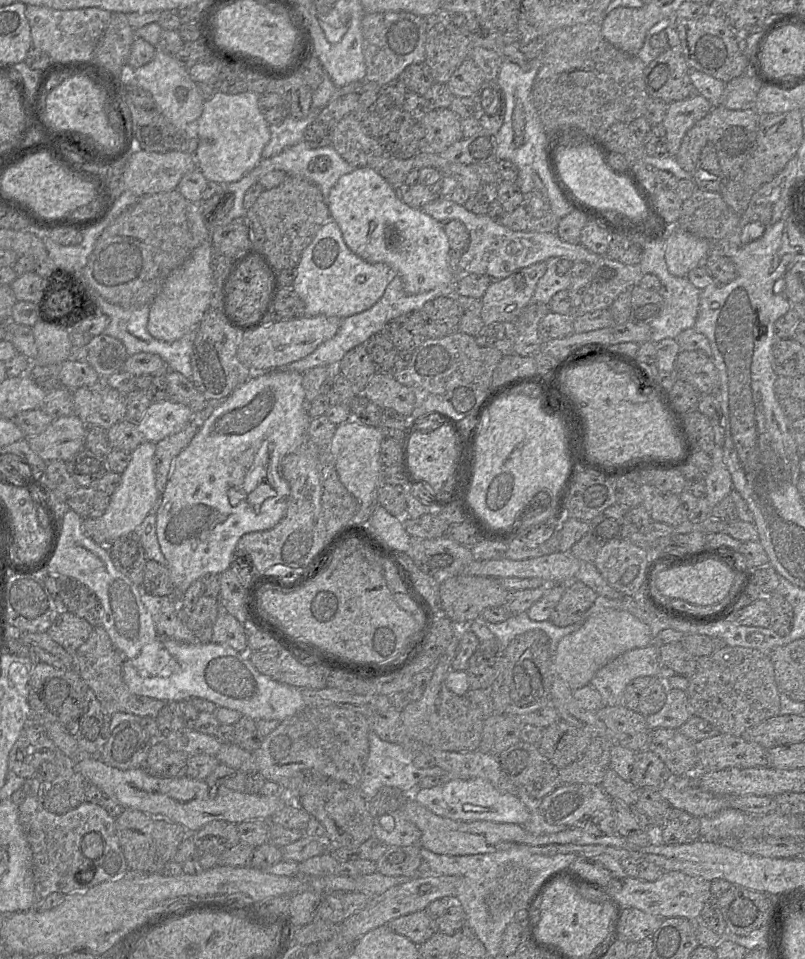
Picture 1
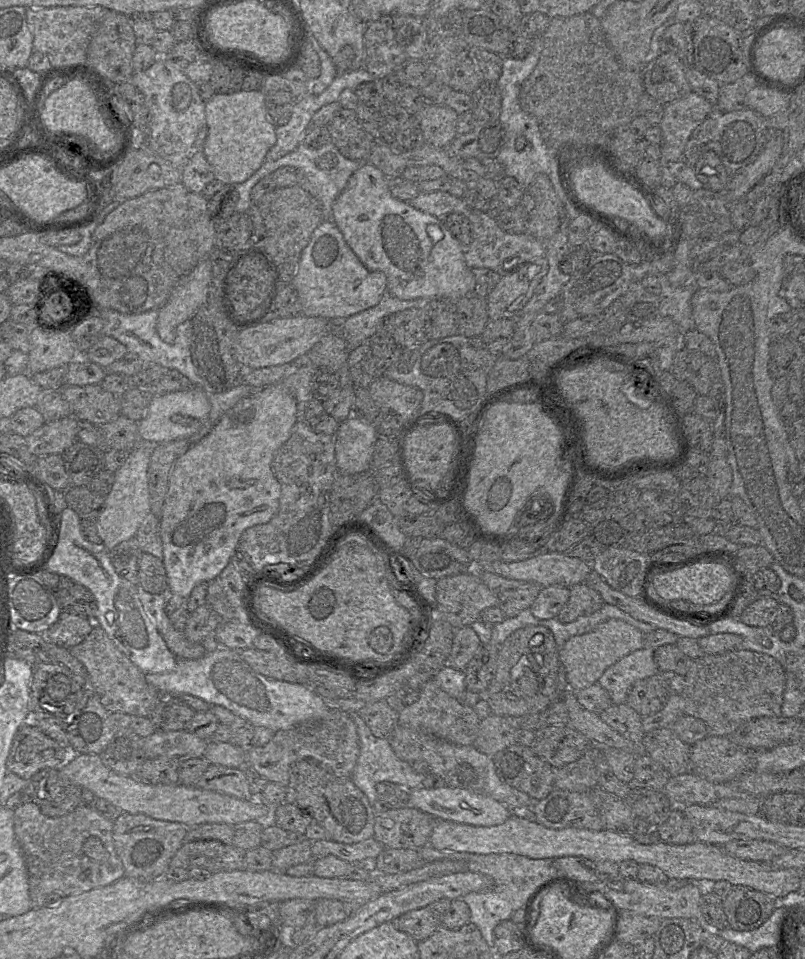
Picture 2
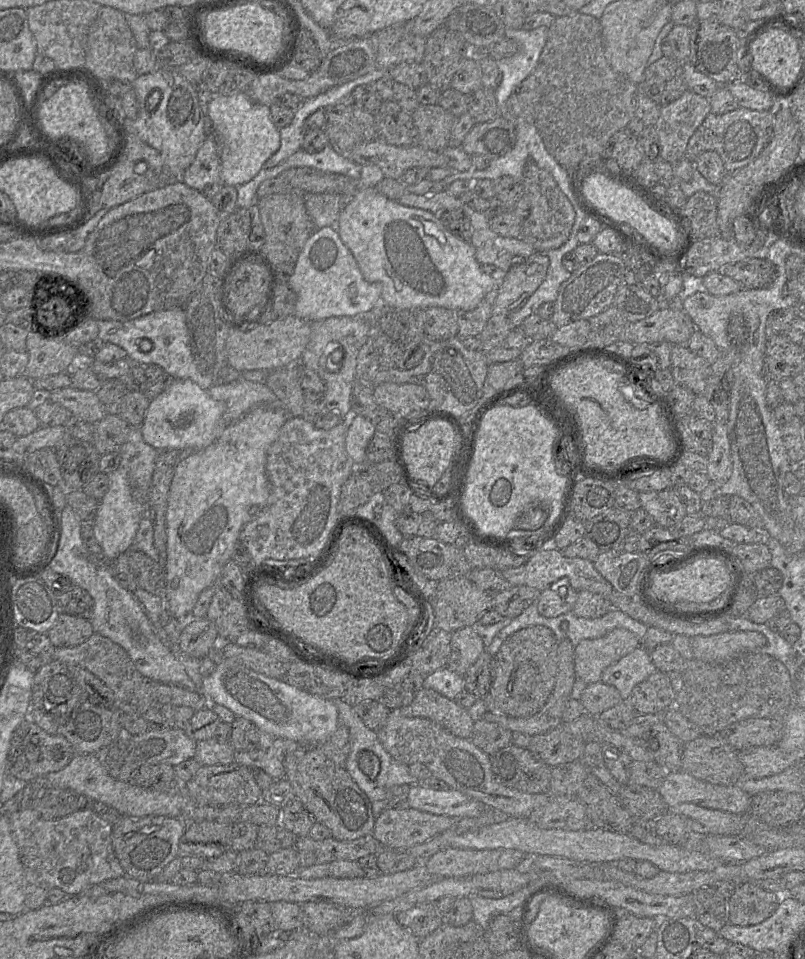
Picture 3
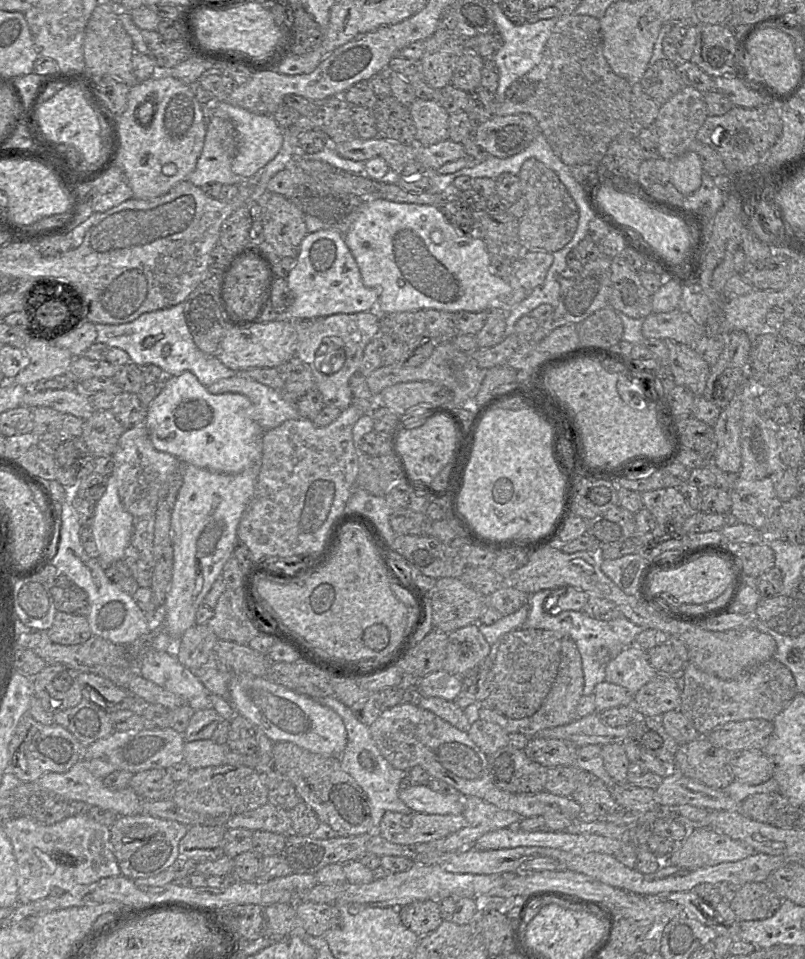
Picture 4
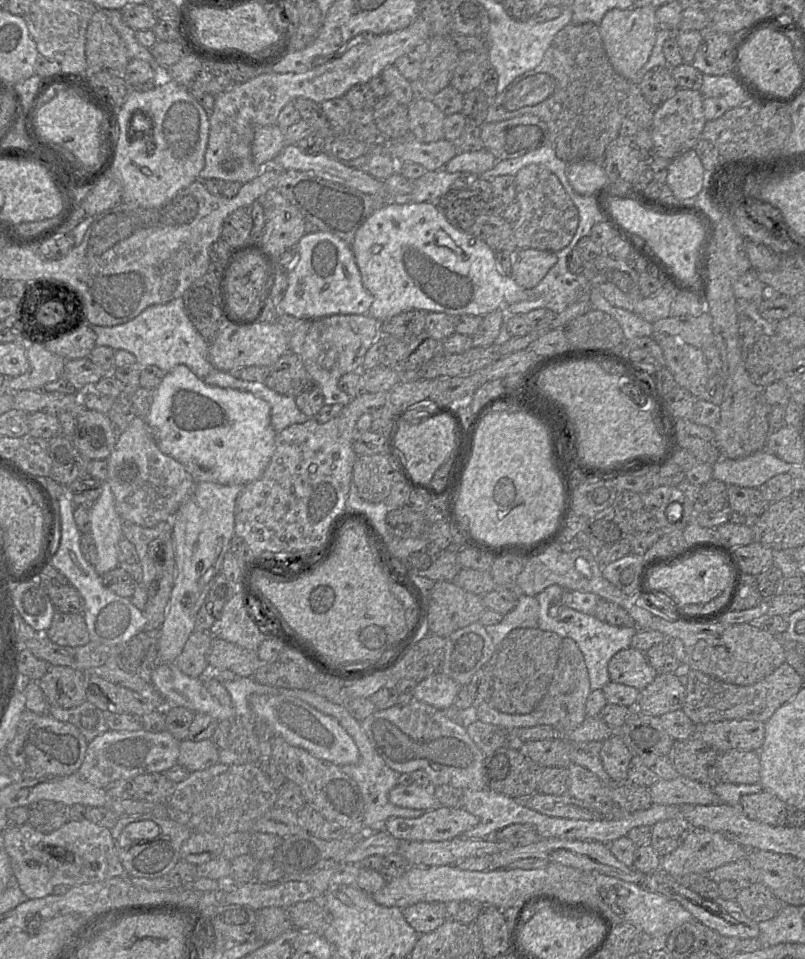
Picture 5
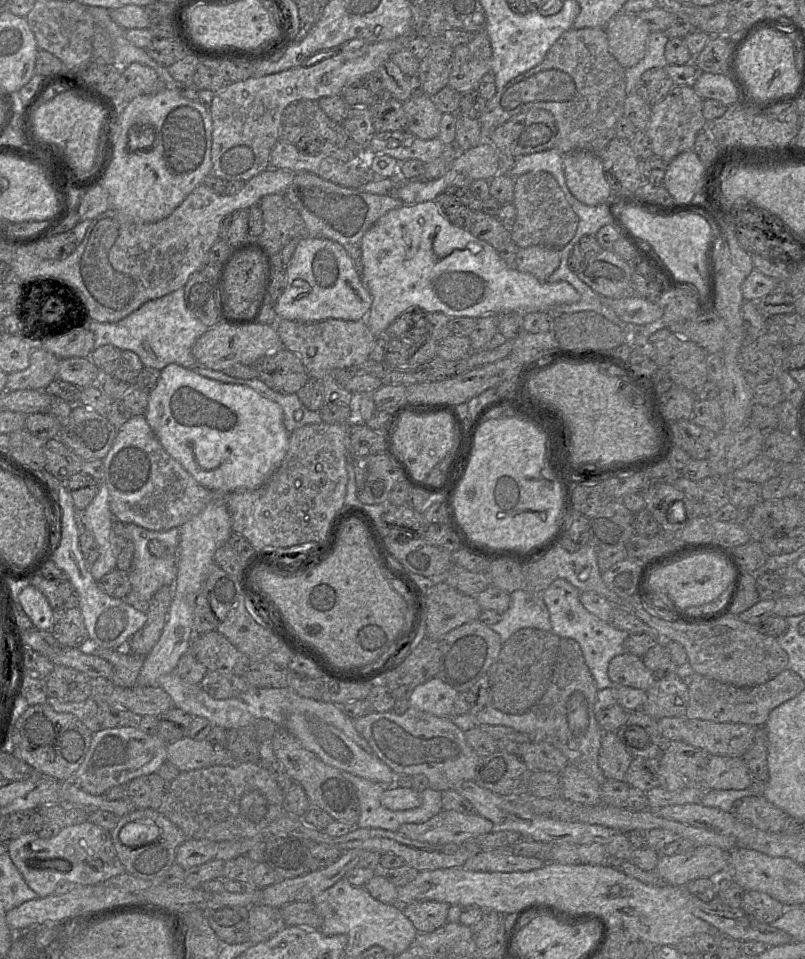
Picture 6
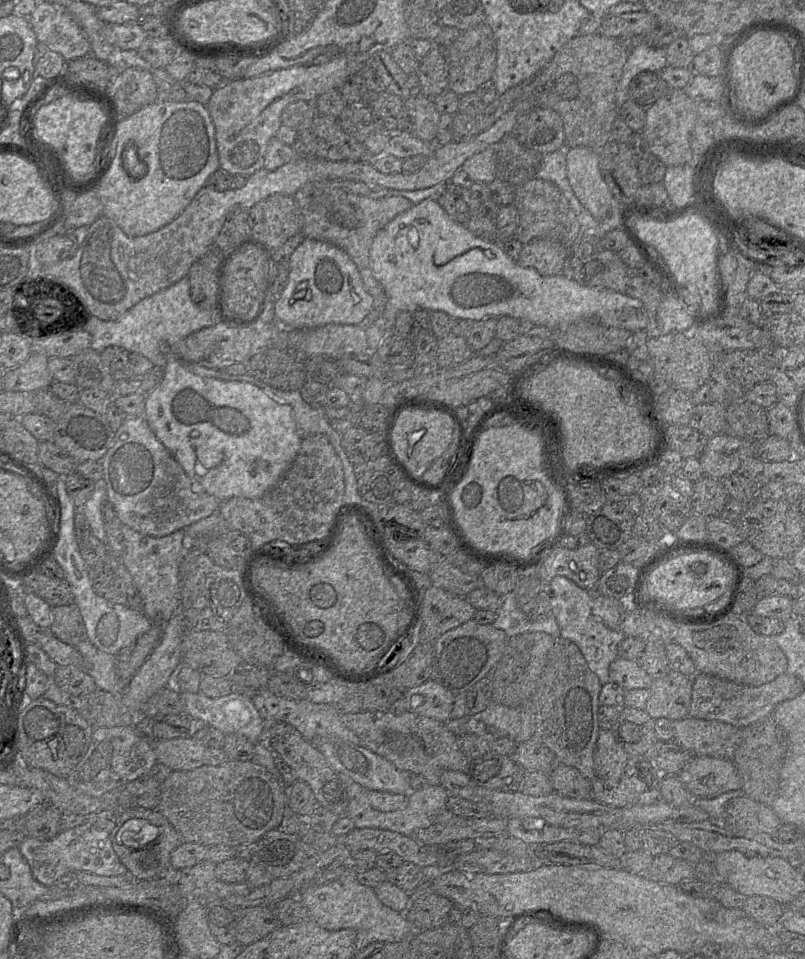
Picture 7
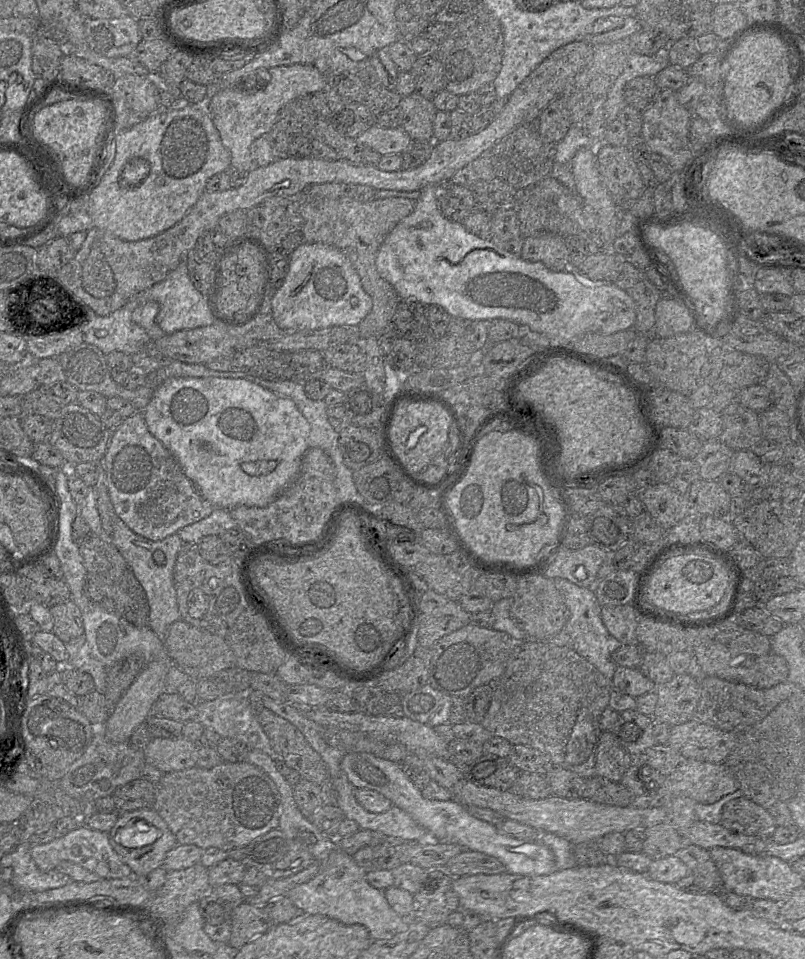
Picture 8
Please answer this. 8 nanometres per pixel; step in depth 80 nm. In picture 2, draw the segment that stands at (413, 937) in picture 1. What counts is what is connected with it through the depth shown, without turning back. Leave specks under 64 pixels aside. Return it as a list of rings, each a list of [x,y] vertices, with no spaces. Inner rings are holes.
[[[429,907],[409,911],[394,921],[394,927],[411,936],[417,943],[430,937],[441,925]]]

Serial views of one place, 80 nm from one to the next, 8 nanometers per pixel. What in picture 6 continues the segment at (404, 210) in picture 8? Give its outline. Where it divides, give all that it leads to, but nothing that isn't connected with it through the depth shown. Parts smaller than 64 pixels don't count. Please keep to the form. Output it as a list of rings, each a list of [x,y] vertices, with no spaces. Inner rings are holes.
[[[308,172],[295,174],[285,196],[300,213],[306,235],[326,238],[342,245],[359,272],[363,235],[381,216],[403,205],[393,194],[378,195],[343,187]]]

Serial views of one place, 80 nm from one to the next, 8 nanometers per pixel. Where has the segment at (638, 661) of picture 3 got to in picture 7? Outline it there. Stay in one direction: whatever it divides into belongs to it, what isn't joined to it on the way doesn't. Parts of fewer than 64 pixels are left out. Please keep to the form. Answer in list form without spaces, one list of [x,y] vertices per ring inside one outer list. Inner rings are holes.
[[[617,657],[609,666],[610,682],[624,690],[649,689],[653,678],[640,666],[637,660]]]

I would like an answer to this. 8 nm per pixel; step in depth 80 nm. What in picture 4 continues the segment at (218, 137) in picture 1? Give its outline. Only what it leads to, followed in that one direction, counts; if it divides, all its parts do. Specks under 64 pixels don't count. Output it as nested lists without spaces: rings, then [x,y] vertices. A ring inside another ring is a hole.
[[[226,100],[214,103],[214,116],[228,118],[236,131],[236,154],[232,163],[232,171],[244,178],[256,178],[280,151],[284,130],[279,127],[272,115],[258,115]]]

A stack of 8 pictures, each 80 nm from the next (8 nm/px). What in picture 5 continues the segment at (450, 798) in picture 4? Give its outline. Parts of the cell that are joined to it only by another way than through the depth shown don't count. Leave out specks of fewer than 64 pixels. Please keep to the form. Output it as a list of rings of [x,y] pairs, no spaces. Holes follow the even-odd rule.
[[[416,783],[409,786],[397,785],[388,795],[389,801],[399,807],[431,810],[439,806],[432,787],[423,787]]]

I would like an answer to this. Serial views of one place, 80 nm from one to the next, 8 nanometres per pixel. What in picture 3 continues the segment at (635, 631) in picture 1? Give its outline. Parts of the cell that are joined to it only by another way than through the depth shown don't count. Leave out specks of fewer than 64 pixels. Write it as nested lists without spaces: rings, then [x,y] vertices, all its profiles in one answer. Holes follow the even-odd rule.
[[[615,628],[602,637],[581,640],[574,647],[576,678],[587,685],[600,681],[609,665],[638,646],[640,637],[626,628]]]

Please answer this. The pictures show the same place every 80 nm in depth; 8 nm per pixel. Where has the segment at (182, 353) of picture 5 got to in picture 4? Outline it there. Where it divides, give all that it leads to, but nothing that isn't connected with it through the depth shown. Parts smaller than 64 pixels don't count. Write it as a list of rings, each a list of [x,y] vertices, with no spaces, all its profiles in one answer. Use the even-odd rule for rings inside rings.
[[[184,304],[146,312],[132,322],[123,324],[95,324],[97,331],[96,342],[101,342],[109,348],[115,347],[124,350],[130,362],[137,366],[156,365],[164,376],[178,376],[184,371],[193,373],[198,381],[208,387],[218,380],[232,377],[236,374],[226,367],[215,355],[209,355],[195,345],[184,315]],[[147,337],[154,338],[154,345],[150,348],[143,346]]]

